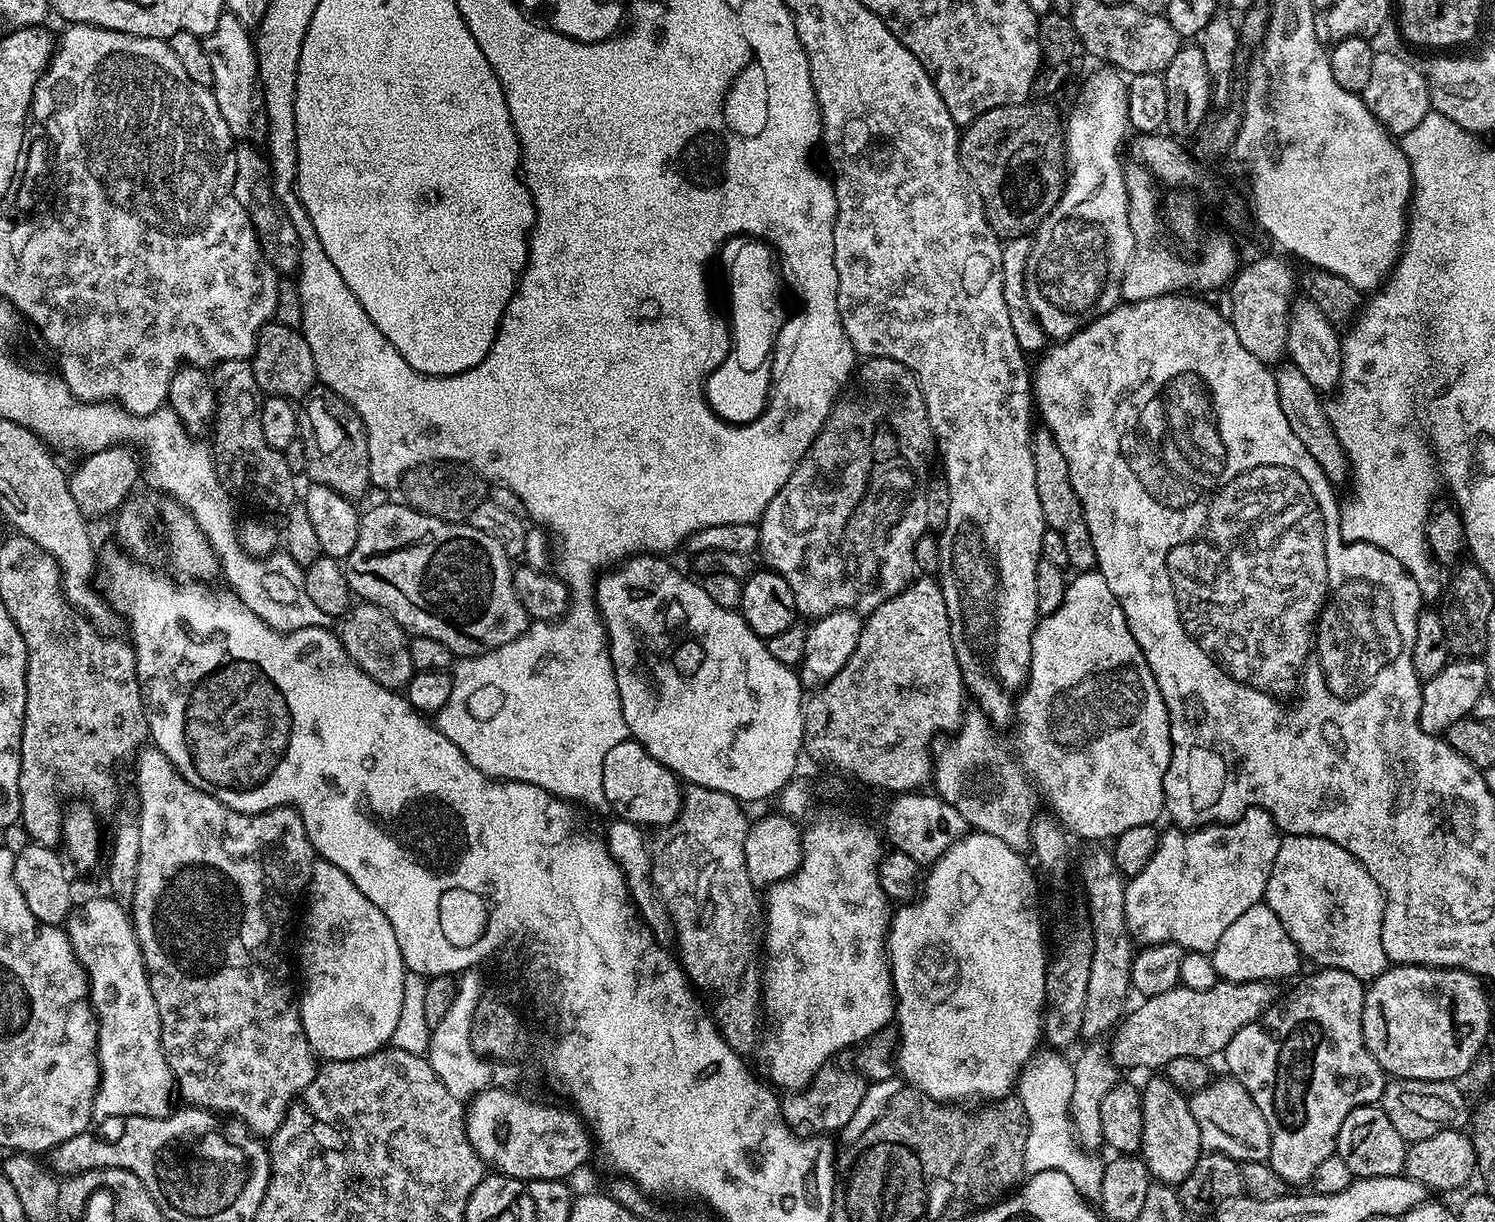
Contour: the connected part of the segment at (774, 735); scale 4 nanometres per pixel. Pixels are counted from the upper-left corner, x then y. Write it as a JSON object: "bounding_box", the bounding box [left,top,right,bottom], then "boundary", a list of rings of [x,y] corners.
{"bounding_box":[594,554,806,802],"boundary":[[[632,554],[627,560],[609,567],[596,581],[594,599],[596,608],[600,611],[600,619],[604,622],[604,630],[608,634],[608,653],[614,666],[622,714],[631,739],[640,743],[653,758],[688,784],[722,790],[741,802],[775,797],[797,775],[796,763],[804,748],[806,692],[800,686],[800,677],[793,669],[782,666],[782,662],[777,662],[771,656],[767,643],[745,622],[739,611],[718,606],[718,602],[713,602],[710,594],[706,594],[703,583],[697,582],[691,575],[683,576],[674,565],[667,564],[664,560],[667,559],[656,554]]]}

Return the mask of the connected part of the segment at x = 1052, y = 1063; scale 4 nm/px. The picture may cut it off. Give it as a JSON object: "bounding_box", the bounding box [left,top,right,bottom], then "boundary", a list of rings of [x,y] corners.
{"bounding_box":[1018,1050,1105,1202],"boundary":[[[1040,1050],[1037,1051],[1036,1055],[1029,1060],[1028,1064],[1022,1071],[1020,1071],[1020,1078],[1018,1081],[1018,1095],[1022,1106],[1026,1110],[1026,1118],[1028,1119],[1028,1137],[1026,1138],[1026,1158],[1024,1159],[1024,1170],[1025,1173],[1031,1174],[1033,1172],[1041,1172],[1042,1170],[1058,1170],[1062,1174],[1066,1174],[1066,1178],[1070,1178],[1070,1182],[1074,1182],[1074,1190],[1078,1190],[1078,1194],[1083,1196],[1085,1200],[1089,1202],[1099,1201],[1100,1195],[1102,1194],[1102,1174],[1104,1173],[1105,1161],[1099,1160],[1096,1154],[1091,1151],[1085,1150],[1078,1143],[1076,1133],[1072,1130],[1072,1115],[1069,1114],[1070,1110],[1070,1097],[1074,1095],[1074,1064],[1071,1059],[1067,1060],[1067,1055],[1061,1054],[1056,1050]]]}

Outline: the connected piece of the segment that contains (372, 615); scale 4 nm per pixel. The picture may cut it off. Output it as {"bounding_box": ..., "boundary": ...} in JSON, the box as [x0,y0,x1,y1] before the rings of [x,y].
{"bounding_box":[338,602,414,690],"boundary":[[[356,602],[344,613],[339,624],[338,635],[346,654],[350,654],[350,658],[367,676],[389,690],[407,689],[414,671],[408,645],[410,636],[389,612],[377,604]]]}

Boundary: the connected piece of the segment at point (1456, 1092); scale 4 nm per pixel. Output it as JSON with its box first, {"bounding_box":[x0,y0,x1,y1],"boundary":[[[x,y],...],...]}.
{"bounding_box":[1378,1078,1470,1142],"boundary":[[[1392,1078],[1385,1083],[1378,1101],[1394,1130],[1402,1134],[1406,1142],[1430,1138],[1442,1130],[1463,1129],[1470,1120],[1470,1104],[1464,1101],[1459,1083],[1451,1080],[1401,1080]]]}

